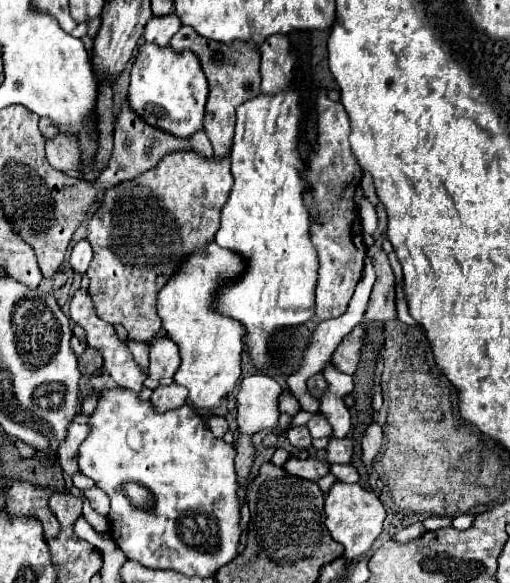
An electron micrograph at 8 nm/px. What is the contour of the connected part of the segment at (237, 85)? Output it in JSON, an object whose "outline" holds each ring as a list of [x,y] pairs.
{"outline":[[[181,25],[179,33],[171,37],[171,47],[177,47],[179,51],[191,49],[203,67],[203,73],[209,81],[209,99],[205,109],[205,131],[209,135],[209,141],[215,149],[215,157],[225,157],[231,149],[233,131],[235,131],[235,109],[243,101],[259,95],[259,47],[257,45],[219,45],[217,41],[207,41],[205,37],[199,37],[195,29],[189,25]]]}

